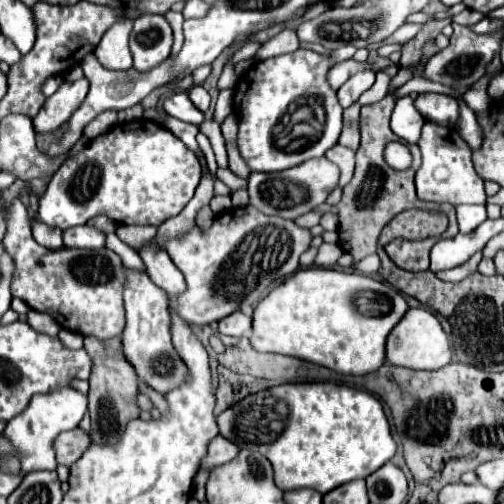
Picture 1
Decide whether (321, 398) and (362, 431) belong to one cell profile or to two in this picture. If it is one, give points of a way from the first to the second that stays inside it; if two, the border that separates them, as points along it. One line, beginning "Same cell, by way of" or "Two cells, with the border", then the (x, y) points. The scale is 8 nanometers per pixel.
Same cell, by way of (363, 429)

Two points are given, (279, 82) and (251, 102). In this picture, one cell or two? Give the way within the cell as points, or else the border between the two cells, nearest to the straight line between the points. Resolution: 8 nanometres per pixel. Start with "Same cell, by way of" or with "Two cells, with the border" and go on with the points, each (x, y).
Same cell, by way of (274, 100)

